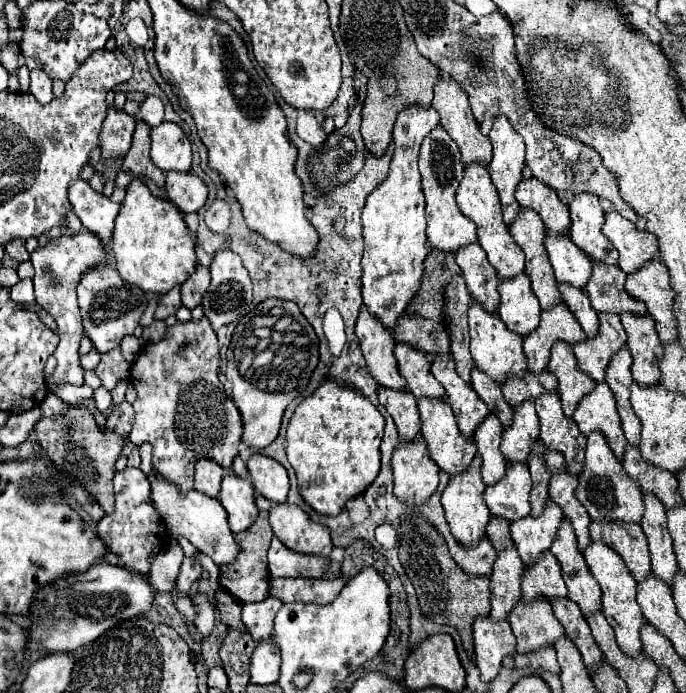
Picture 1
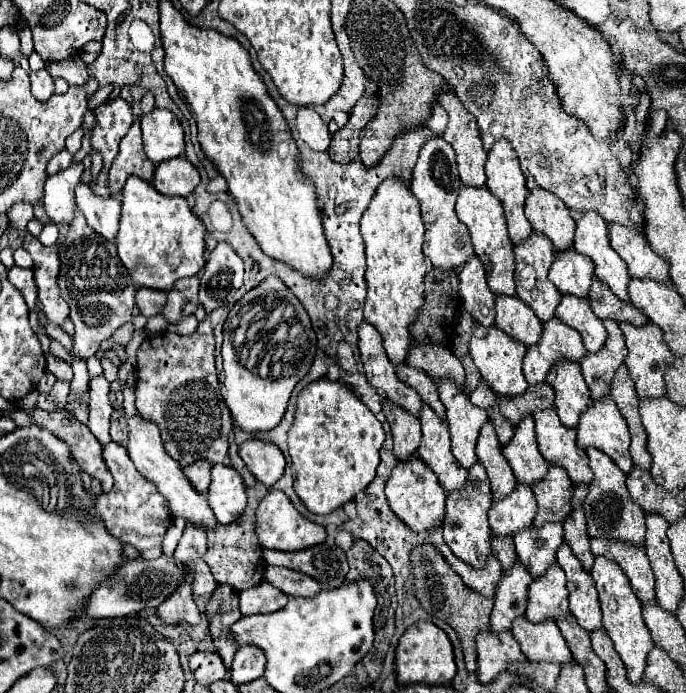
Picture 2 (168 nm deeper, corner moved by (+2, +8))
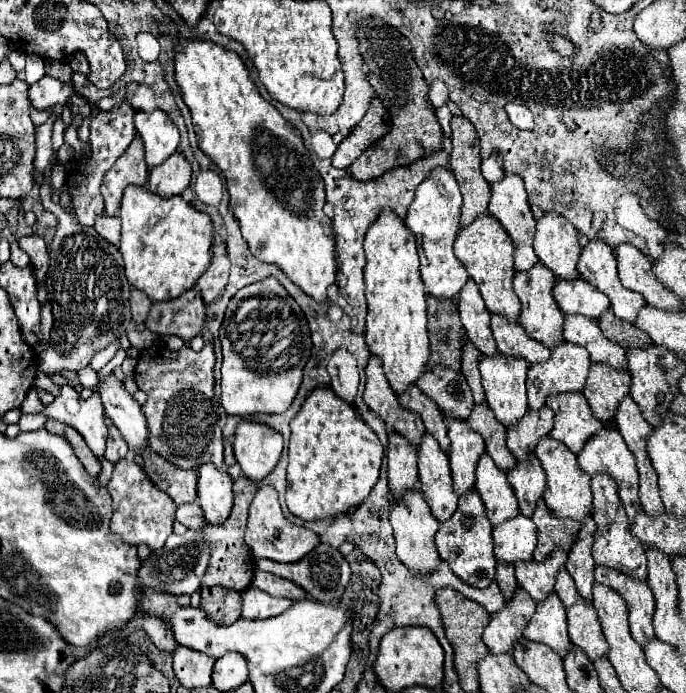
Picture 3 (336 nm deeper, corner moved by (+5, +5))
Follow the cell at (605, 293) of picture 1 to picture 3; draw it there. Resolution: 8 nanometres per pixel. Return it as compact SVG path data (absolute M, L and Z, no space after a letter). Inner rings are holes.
M613 311L603 313L603 317L599 319L599 327L609 341L625 349L643 349L651 345L651 337L645 335L645 331L639 331L637 327L633 327L633 323L617 319Z

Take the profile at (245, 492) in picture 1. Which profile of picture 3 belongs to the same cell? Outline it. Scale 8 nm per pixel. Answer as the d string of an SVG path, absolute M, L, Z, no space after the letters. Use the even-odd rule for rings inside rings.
M215 465L199 467L197 477L197 497L203 509L207 523L219 525L227 519L233 507L233 481L225 471L219 471Z

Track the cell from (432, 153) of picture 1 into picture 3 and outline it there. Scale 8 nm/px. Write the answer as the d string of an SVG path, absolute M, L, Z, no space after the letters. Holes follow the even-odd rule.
M435 169L417 187L415 199L405 217L405 225L411 229L411 233L417 239L417 251L419 251L419 259L421 259L419 269L421 269L421 279L423 279L425 291L433 297L453 299L469 279L467 269L453 255L455 235L459 231L459 215L461 215L461 193L459 193L455 175L447 169Z

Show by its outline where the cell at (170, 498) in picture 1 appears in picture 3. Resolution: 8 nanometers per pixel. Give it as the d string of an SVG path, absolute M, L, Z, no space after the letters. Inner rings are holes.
M113 373L99 381L97 391L103 399L105 413L111 417L113 425L121 431L131 451L141 451L147 445L147 425L145 415L141 413L141 405L125 391L123 381L119 381Z

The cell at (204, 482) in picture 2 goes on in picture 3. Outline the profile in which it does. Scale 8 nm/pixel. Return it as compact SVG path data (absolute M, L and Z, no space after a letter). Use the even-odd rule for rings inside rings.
M145 447L139 451L139 465L145 471L147 479L161 489L167 491L167 495L173 499L173 503L193 503L197 499L197 473L195 471L183 471L175 467L173 463L165 461L159 453L155 453L151 447Z

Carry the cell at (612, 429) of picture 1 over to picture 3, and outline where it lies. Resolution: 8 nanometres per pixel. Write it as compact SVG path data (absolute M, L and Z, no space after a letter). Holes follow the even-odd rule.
M605 427L599 433L595 433L595 439L591 437L587 441L587 445L583 447L583 451L579 453L579 467L589 473L607 473L615 479L617 489L619 489L619 499L627 511L627 517L631 521L635 521L635 515L641 511L641 503L639 503L639 479L637 479L637 467L635 467L635 457L633 453L627 449L621 433L613 427Z

